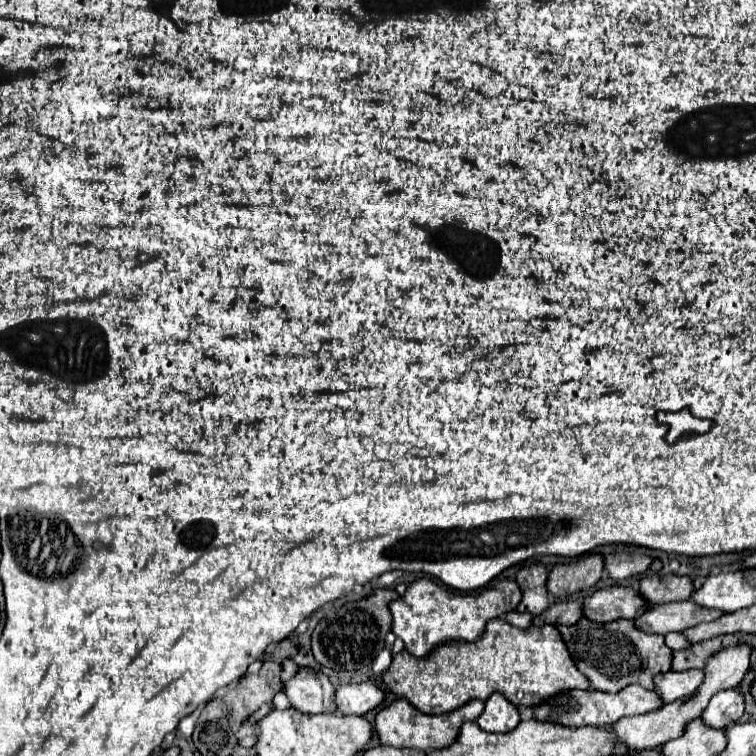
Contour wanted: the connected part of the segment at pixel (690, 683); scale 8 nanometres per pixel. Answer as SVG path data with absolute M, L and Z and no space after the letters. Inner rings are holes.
M684 670L684 672L664 672L654 676L654 690L664 704L674 702L678 698L686 698L694 694L694 690L702 684L702 670Z

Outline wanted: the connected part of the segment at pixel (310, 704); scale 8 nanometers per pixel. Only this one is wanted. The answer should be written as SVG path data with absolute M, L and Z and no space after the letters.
M298 668L298 672L284 684L284 694L300 712L330 712L334 710L334 686L326 674L316 674L312 668Z

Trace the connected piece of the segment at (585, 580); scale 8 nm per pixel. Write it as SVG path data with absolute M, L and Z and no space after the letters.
M588 554L580 556L576 562L570 564L556 564L548 576L548 592L554 596L568 596L578 590L592 588L604 570L604 556L602 554Z

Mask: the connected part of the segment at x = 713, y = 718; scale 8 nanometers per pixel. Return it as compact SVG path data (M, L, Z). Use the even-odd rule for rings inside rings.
M722 690L710 700L708 708L702 712L700 718L710 728L718 730L738 722L742 714L744 714L744 698L736 690Z

